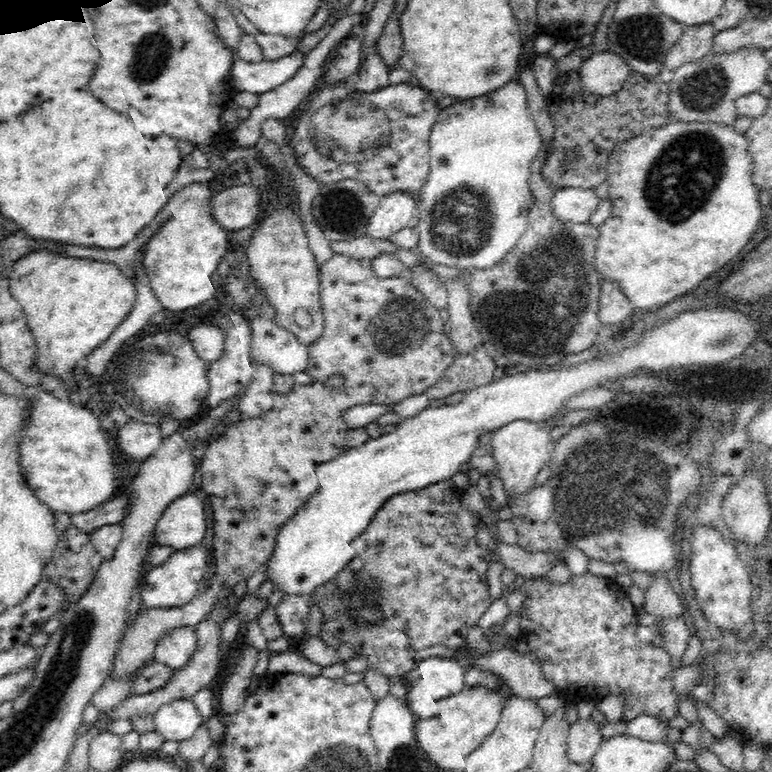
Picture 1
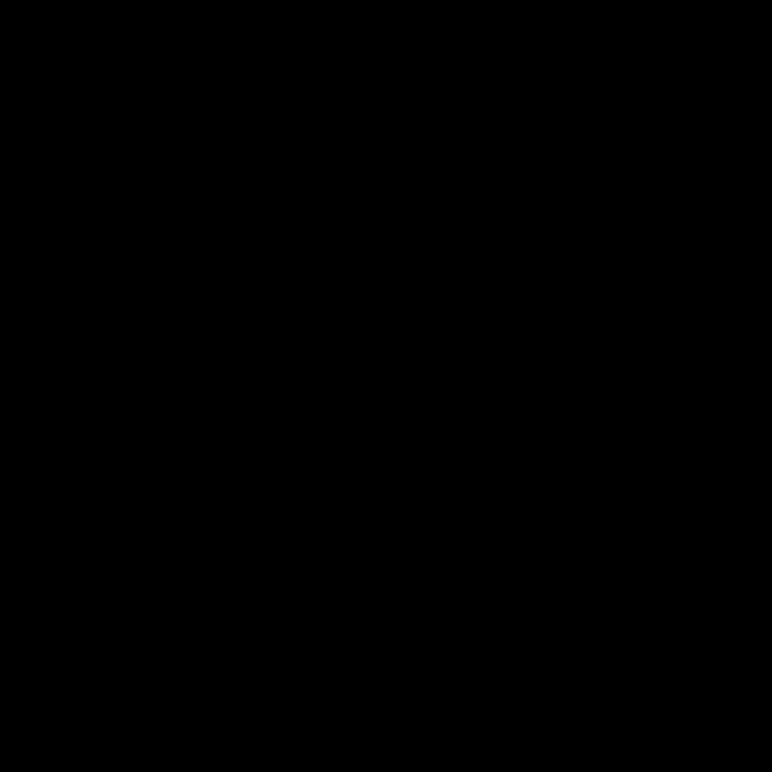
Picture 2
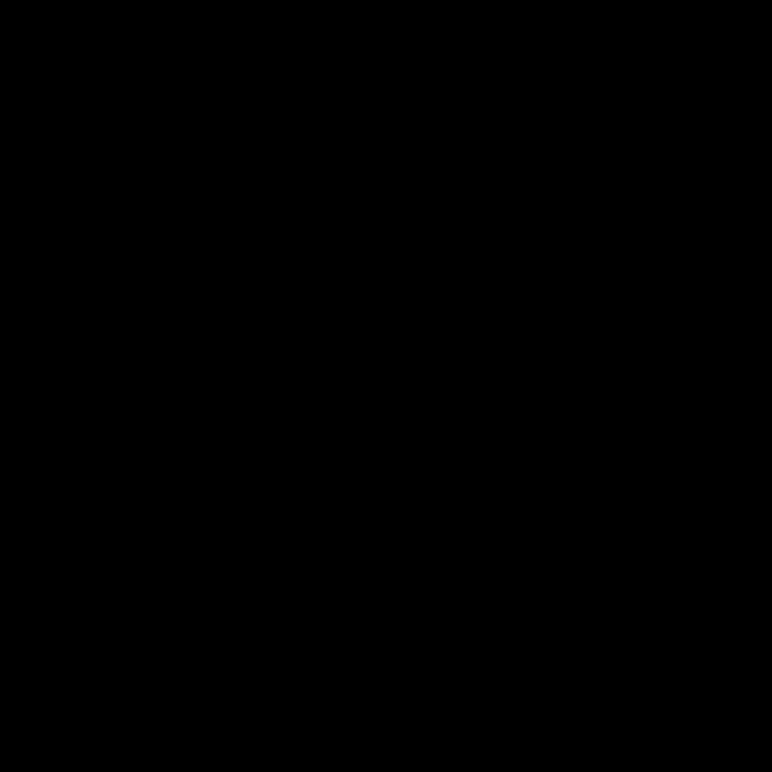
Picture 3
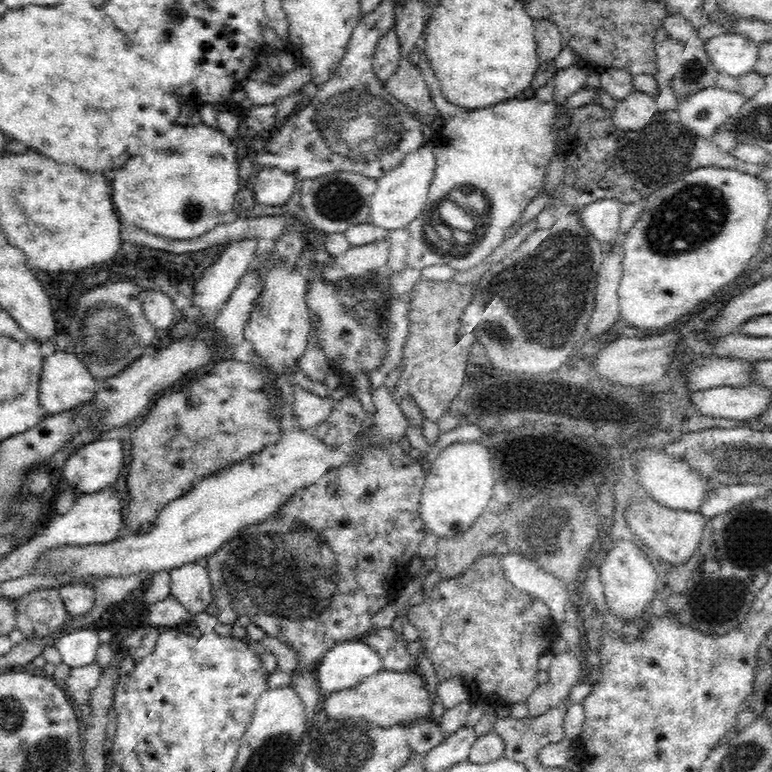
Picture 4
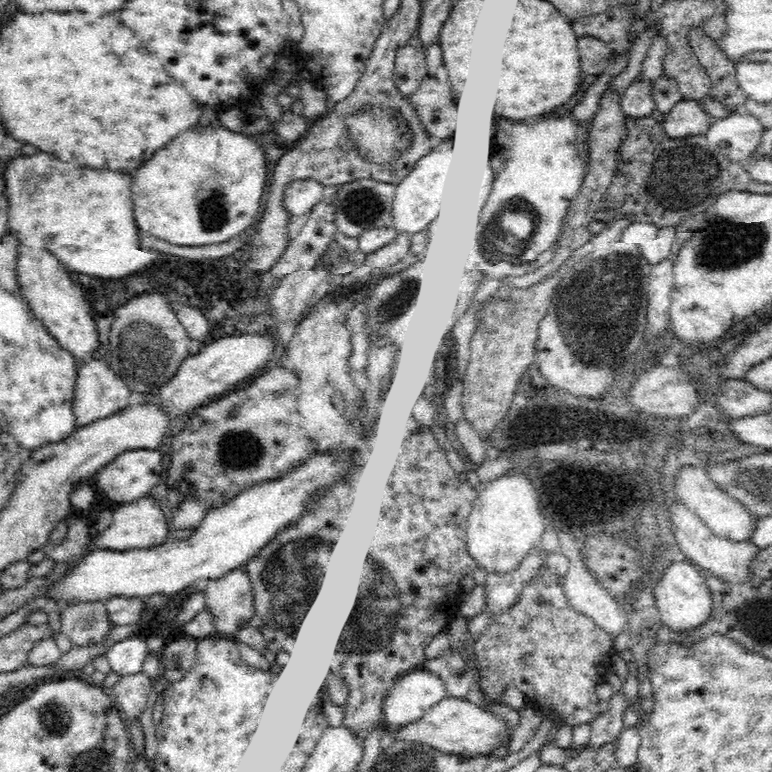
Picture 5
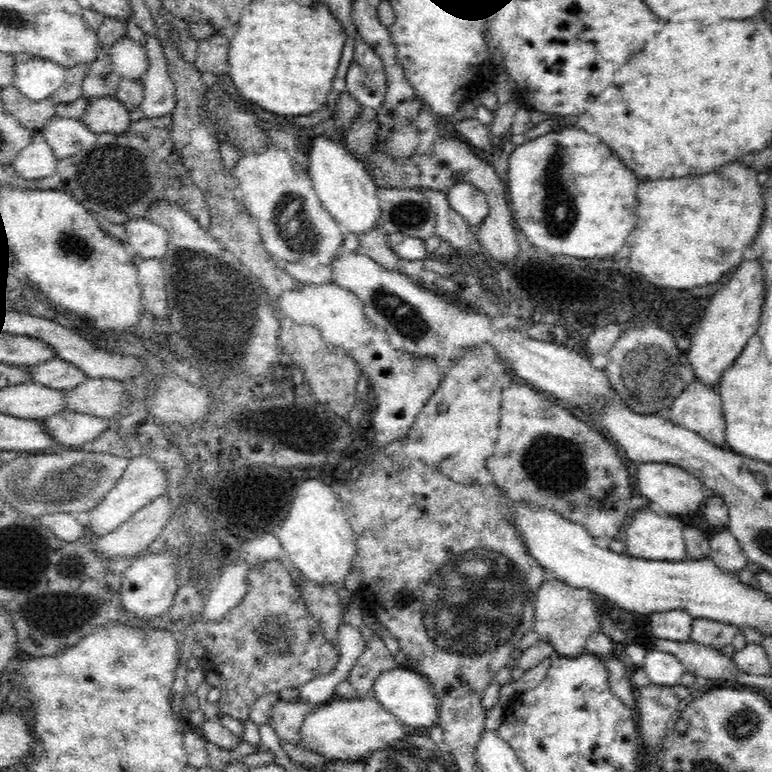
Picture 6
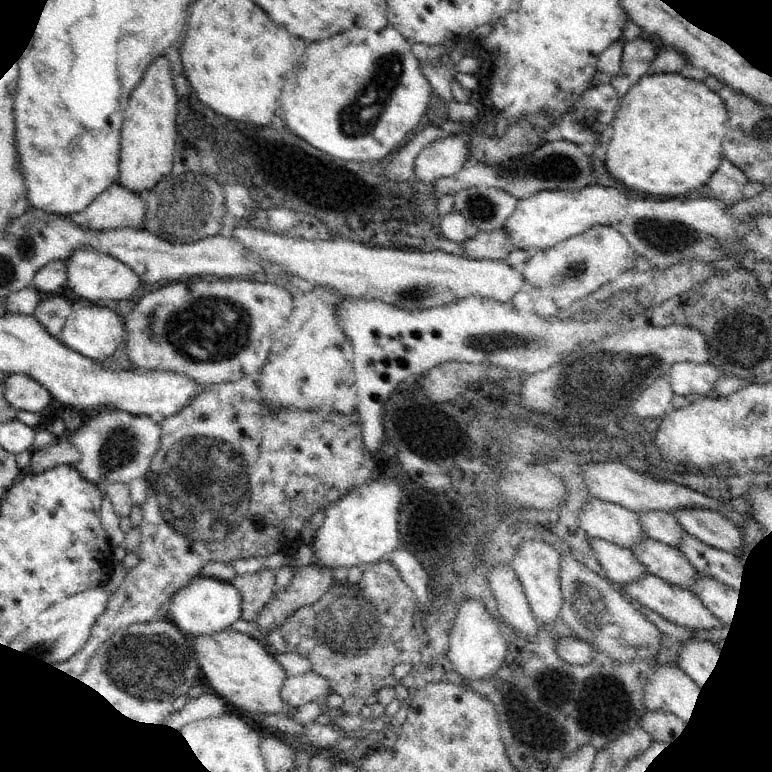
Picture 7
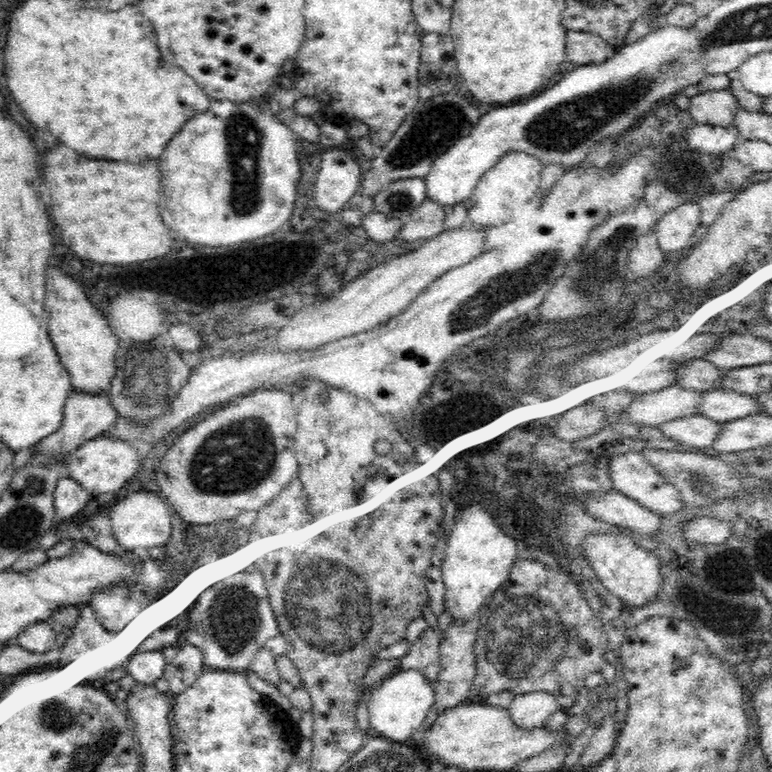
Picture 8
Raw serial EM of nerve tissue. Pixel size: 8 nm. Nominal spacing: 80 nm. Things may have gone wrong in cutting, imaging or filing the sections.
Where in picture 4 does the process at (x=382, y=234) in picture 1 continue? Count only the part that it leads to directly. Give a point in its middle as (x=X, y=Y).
(x=401, y=197)

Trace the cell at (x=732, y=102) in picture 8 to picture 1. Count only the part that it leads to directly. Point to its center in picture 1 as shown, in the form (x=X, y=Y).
(x=604, y=73)

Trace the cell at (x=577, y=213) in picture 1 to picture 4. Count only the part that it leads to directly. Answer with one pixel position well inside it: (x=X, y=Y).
(x=602, y=220)

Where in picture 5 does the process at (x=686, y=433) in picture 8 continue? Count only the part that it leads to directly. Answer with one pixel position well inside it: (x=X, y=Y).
(x=768, y=430)

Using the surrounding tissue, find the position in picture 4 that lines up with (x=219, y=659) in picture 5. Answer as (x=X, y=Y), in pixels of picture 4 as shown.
(x=178, y=653)

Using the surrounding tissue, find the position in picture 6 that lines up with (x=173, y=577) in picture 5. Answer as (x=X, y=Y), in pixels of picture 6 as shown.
(x=620, y=588)

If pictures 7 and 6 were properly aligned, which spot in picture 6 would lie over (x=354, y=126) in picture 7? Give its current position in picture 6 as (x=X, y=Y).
(x=553, y=219)

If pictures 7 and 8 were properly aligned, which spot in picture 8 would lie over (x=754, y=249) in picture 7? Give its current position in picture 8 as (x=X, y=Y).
(x=646, y=89)

